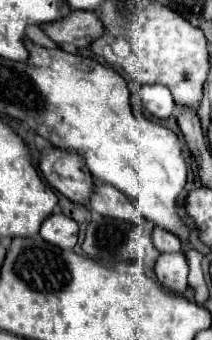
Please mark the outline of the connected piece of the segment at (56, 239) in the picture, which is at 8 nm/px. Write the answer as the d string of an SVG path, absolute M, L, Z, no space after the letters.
M52 214L40 228L40 236L58 248L74 248L78 242L78 232L78 224L64 214Z

